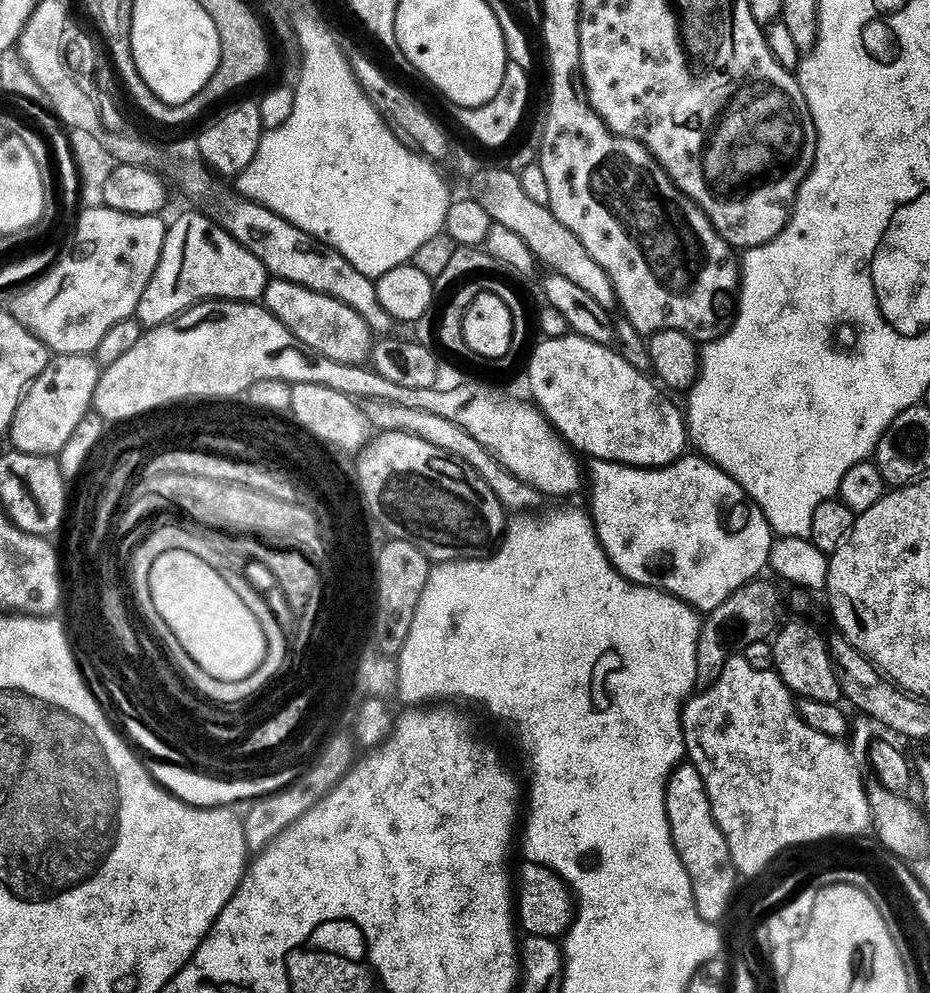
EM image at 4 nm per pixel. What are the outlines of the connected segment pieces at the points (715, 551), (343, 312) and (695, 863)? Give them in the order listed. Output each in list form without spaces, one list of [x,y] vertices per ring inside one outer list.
[[[685,454],[674,464],[667,468],[631,468],[628,464],[610,464],[600,462],[596,467],[596,493],[592,496],[591,515],[594,517],[596,532],[600,536],[600,541],[604,543],[604,549],[608,552],[608,557],[612,560],[612,565],[616,571],[631,580],[633,584],[644,584],[648,588],[658,588],[662,592],[669,592],[671,596],[676,596],[679,600],[685,600],[687,604],[692,605],[697,613],[707,614],[713,612],[726,598],[730,598],[742,586],[752,583],[761,575],[760,572],[769,567],[771,550],[774,543],[774,533],[766,514],[754,501],[742,490],[742,486],[730,474],[726,474],[717,464],[703,455]]]
[[[278,279],[269,283],[262,300],[268,311],[283,322],[298,339],[306,342],[306,346],[326,354],[326,358],[334,358],[334,362],[343,364],[364,366],[369,363],[374,347],[374,333],[350,306],[330,298],[325,293]]]
[[[690,762],[681,763],[668,779],[666,814],[678,858],[684,856],[685,864],[688,864],[689,872],[692,872],[696,882],[696,912],[702,914],[706,922],[712,923],[727,907],[728,895],[731,895],[732,889],[732,868],[724,840],[720,837],[720,827],[712,813],[706,782],[702,782],[702,774],[698,774],[698,770]]]

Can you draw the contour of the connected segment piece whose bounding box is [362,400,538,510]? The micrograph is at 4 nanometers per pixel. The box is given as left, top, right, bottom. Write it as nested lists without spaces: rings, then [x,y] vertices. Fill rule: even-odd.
[[[365,400],[362,404],[364,416],[368,419],[369,425],[373,429],[383,432],[402,432],[404,434],[414,434],[422,437],[432,446],[438,446],[446,450],[450,455],[457,456],[459,460],[464,460],[472,467],[480,477],[494,490],[494,494],[504,503],[505,509],[508,510],[526,510],[530,504],[538,499],[538,493],[526,482],[522,482],[478,438],[466,434],[466,430],[455,425],[454,422],[447,421],[446,418],[439,417],[438,414],[428,414],[426,410],[410,410],[407,406],[386,402],[385,400]]]

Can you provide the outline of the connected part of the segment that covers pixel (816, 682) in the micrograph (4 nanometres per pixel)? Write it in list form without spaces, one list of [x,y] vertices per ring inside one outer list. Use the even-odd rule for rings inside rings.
[[[792,620],[788,625],[781,627],[774,636],[774,658],[777,676],[782,678],[784,685],[800,700],[813,700],[819,704],[840,704],[842,700],[842,685],[840,675],[836,673],[836,663],[828,653],[828,642],[825,633],[820,633],[812,624],[803,624],[800,620]]]

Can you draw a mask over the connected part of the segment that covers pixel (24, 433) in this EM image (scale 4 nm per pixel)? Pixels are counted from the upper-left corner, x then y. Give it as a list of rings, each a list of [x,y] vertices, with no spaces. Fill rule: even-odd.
[[[56,356],[49,359],[46,370],[28,387],[14,414],[10,429],[11,447],[17,452],[35,456],[59,457],[78,429],[78,424],[93,411],[92,399],[100,381],[102,369],[92,356]]]

